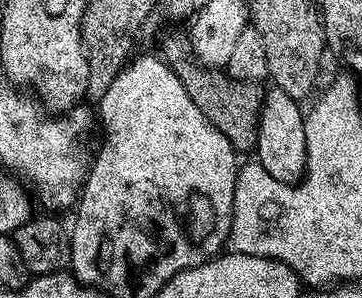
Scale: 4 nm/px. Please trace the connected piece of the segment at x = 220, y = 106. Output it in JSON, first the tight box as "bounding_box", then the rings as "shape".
{"bounding_box":[161,34,264,151],"shape":[[[179,34],[169,35],[163,42],[161,54],[172,72],[181,80],[181,84],[185,84],[189,100],[193,100],[193,104],[201,108],[201,112],[229,140],[229,144],[233,144],[235,151],[254,151],[259,131],[259,113],[263,107],[264,87],[259,82],[237,80],[223,68],[200,66],[191,52],[190,41],[184,35],[183,38]]]}

